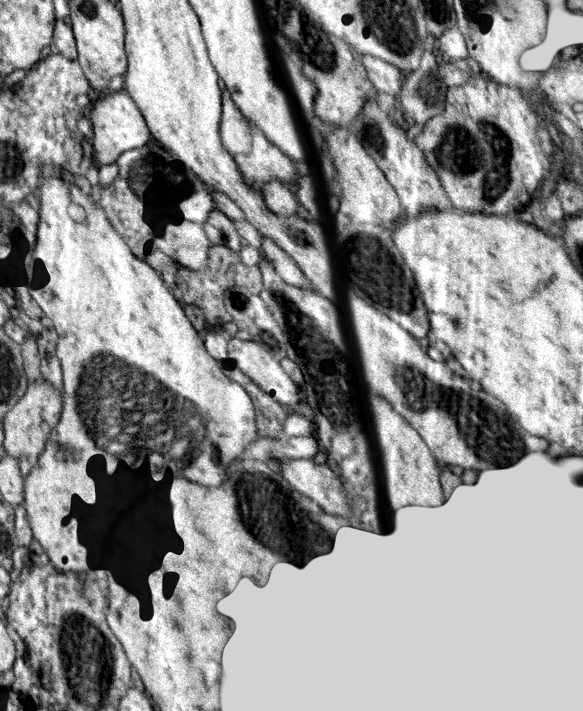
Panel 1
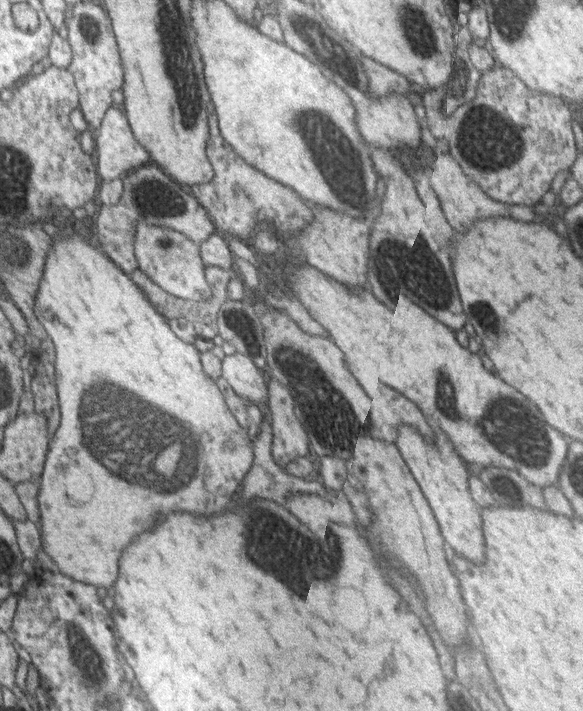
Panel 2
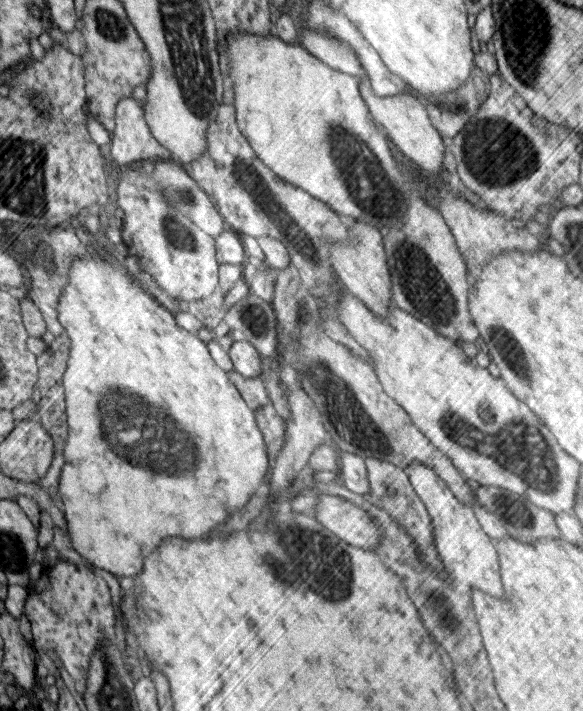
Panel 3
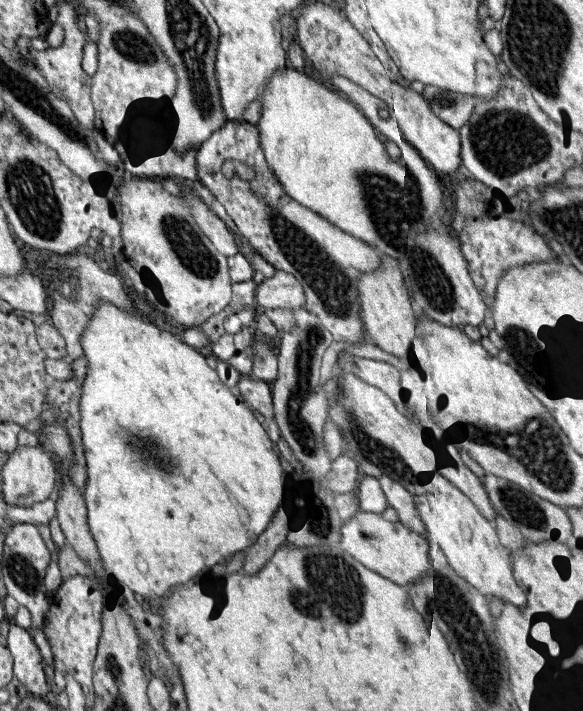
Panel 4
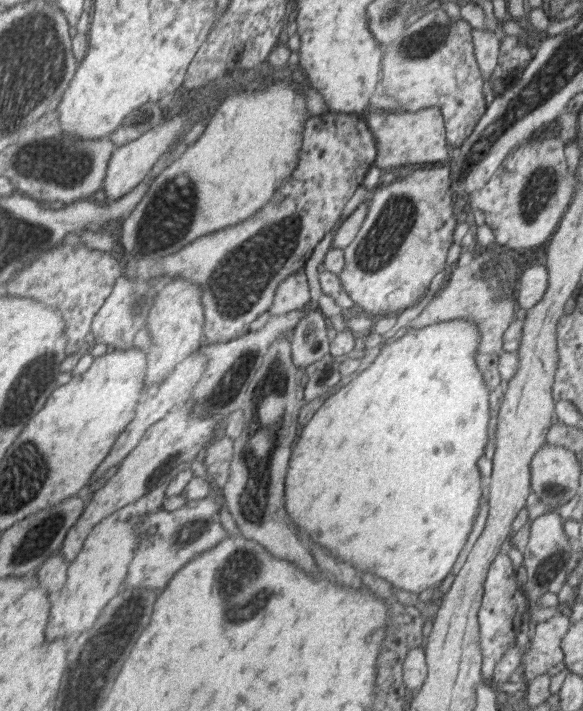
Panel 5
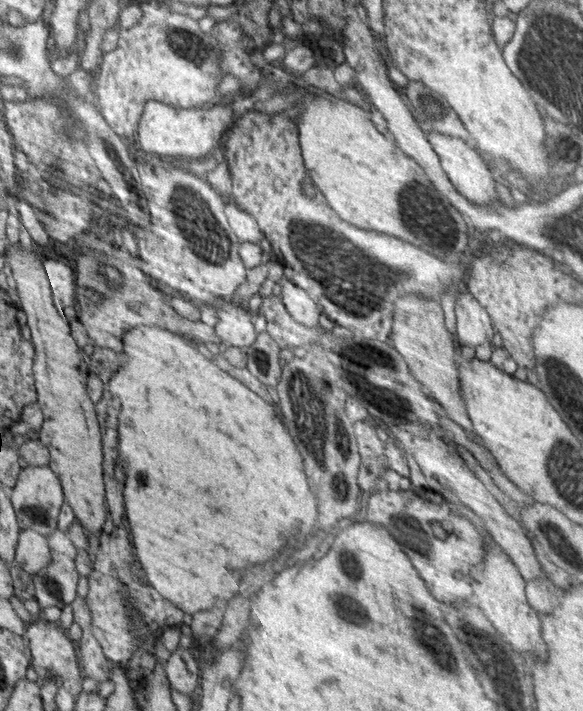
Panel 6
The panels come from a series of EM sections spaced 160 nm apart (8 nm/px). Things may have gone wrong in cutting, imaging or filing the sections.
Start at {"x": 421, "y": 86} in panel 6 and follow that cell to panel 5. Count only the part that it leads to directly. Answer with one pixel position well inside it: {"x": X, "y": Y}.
{"x": 147, "y": 116}

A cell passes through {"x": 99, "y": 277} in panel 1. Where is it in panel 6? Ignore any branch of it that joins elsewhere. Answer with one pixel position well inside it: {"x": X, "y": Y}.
{"x": 207, "y": 481}

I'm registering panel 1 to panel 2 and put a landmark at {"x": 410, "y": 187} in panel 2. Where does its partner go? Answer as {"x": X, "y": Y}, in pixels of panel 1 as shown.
{"x": 392, "y": 180}

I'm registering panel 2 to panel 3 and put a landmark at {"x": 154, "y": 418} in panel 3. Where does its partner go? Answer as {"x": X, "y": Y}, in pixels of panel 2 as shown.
{"x": 152, "y": 429}

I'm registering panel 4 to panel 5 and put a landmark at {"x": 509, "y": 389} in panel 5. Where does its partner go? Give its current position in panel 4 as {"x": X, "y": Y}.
{"x": 75, "y": 403}

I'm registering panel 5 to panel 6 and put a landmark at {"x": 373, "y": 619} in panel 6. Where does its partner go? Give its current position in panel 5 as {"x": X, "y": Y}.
{"x": 203, "y": 631}

